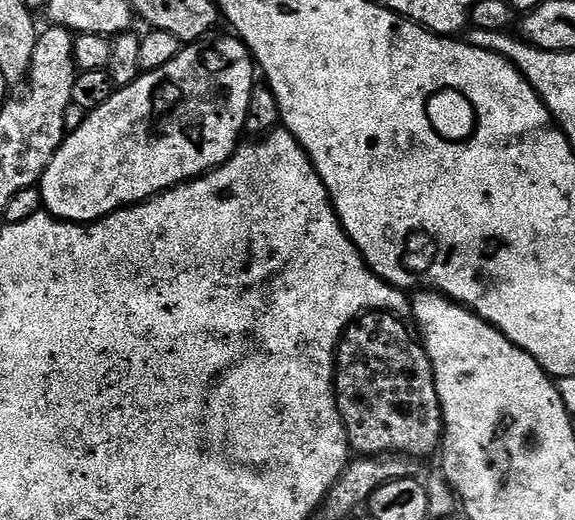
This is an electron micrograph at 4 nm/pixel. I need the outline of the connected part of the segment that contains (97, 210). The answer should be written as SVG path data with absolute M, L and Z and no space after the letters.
M218 35L187 43L168 66L143 72L128 86L114 91L104 106L86 113L83 125L67 135L44 170L40 191L45 211L69 224L95 224L116 210L142 204L187 180L197 180L220 167L239 148L248 102L256 87L256 65L249 48L237 36Z

